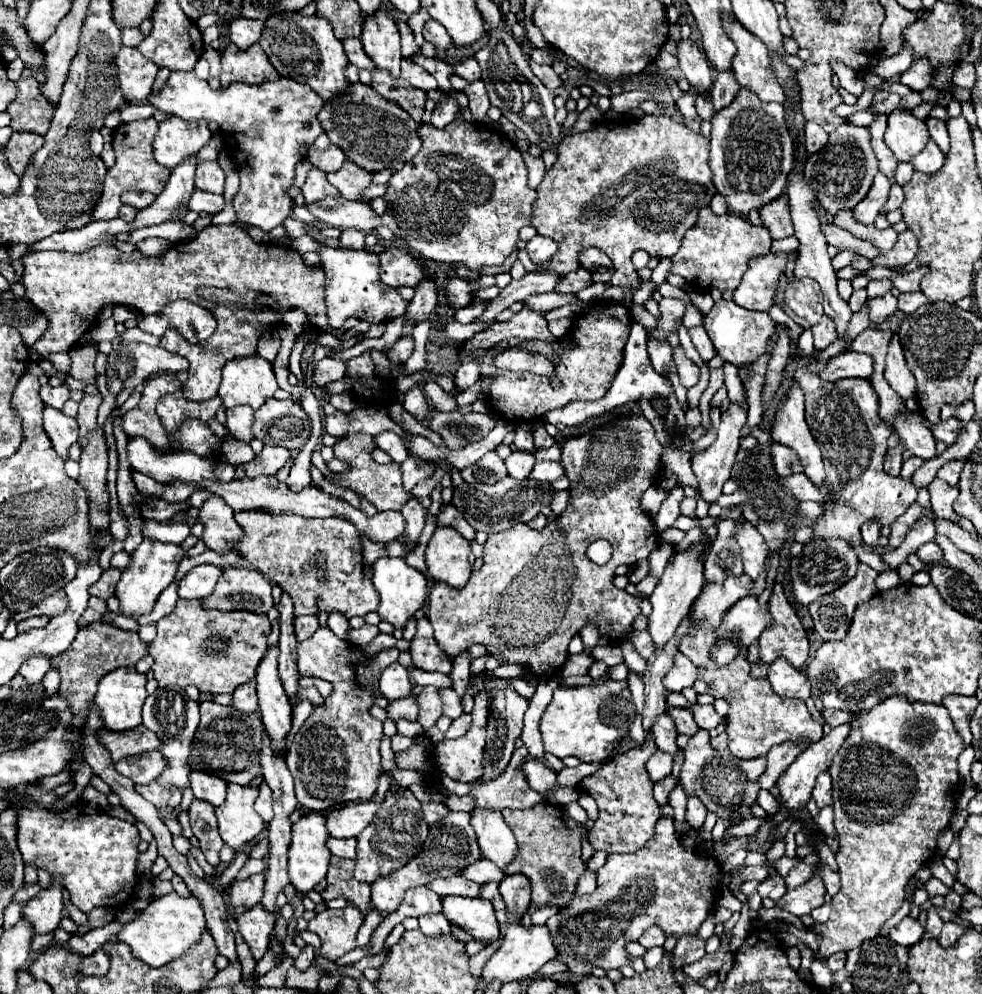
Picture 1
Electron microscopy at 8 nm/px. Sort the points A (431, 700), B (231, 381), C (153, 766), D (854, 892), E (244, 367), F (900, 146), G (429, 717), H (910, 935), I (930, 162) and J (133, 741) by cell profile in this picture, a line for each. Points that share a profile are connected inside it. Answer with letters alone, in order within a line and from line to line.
A G
B E
C
D
F
H
I
J

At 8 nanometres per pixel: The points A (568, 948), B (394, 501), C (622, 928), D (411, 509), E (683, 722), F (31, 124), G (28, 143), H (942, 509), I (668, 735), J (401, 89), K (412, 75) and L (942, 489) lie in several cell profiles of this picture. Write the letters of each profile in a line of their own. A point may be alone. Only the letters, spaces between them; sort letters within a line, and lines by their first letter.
A C
B
D
E
F
G
H L
I
J
K

